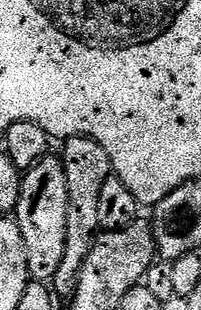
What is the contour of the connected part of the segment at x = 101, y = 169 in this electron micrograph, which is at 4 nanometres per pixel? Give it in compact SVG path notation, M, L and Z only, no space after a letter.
M72 136L63 141L64 152L59 153L66 172L66 194L68 209L66 210L66 254L62 258L62 266L54 281L57 293L70 294L76 289L76 277L80 275L80 267L92 249L92 241L101 231L98 222L98 198L102 195L102 182L113 175L112 163L98 142L85 136Z

